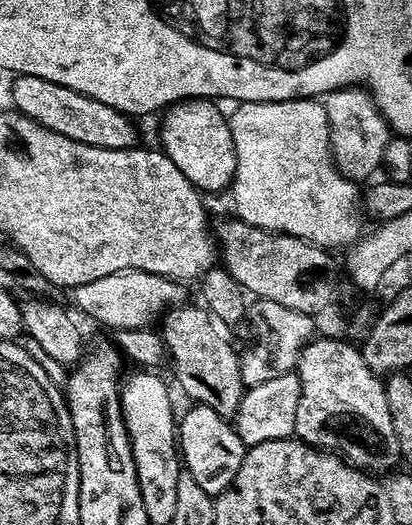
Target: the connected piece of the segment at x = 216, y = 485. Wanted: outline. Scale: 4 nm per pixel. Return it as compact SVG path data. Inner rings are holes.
M191 404L188 407L184 414L182 411L177 422L177 445L181 462L186 473L191 474L193 480L197 480L197 484L201 484L201 488L205 488L205 492L217 496L222 490L229 488L229 484L233 484L233 476L237 476L237 468L241 468L241 460L245 460L248 446L243 443L241 436L235 431L234 425L217 412L213 412L213 408L202 404Z

